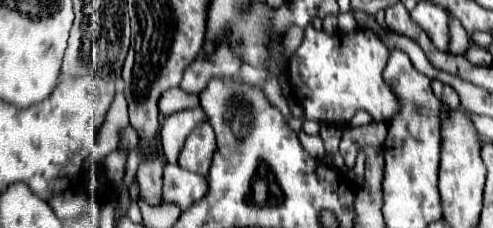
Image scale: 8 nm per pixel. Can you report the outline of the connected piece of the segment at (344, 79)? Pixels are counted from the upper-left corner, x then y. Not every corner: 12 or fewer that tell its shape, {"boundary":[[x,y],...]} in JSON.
{"boundary":[[308,25],[290,85],[312,121],[388,123],[388,49],[370,29]]}

